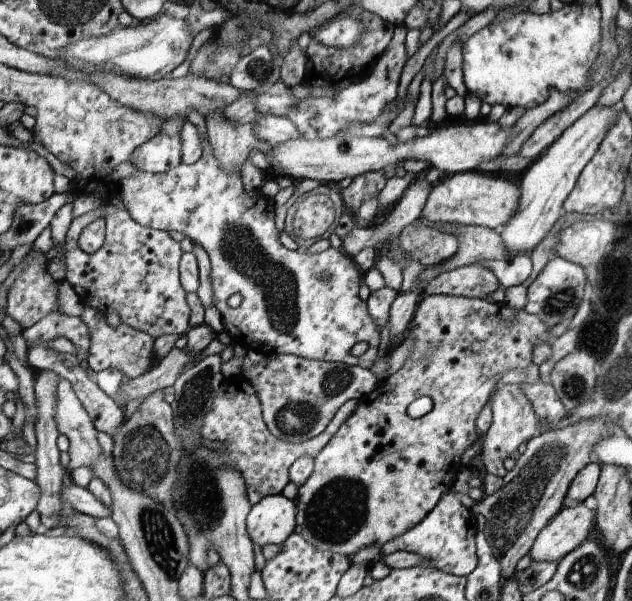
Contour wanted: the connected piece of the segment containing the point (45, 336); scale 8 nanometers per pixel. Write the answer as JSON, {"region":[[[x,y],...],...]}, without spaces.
{"region":[[[52,312],[43,317],[36,325],[22,331],[26,347],[48,342],[50,339],[65,337],[78,349],[86,353],[83,363],[87,361],[89,345],[91,342],[89,327],[79,317],[68,316],[64,312]]]}

